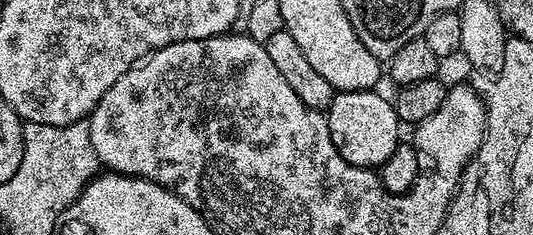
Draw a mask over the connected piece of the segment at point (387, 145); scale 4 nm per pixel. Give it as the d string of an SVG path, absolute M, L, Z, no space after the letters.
M376 90L342 91L334 94L331 105L327 108L331 141L341 156L356 167L380 168L381 163L391 157L399 142L396 106L377 94Z

